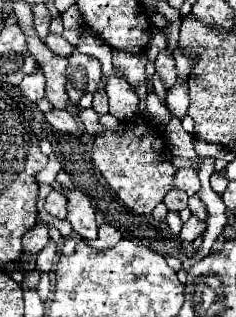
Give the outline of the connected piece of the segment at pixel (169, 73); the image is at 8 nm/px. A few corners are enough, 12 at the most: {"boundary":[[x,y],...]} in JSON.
{"boundary":[[162,50],[154,62],[166,90],[176,82],[174,58]]}

